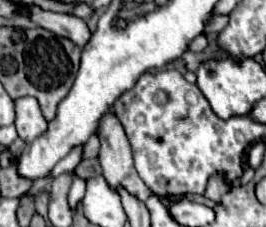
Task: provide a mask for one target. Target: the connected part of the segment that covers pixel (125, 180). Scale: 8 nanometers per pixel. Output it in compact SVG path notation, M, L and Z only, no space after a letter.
M113 110L105 112L99 120L97 134L101 138L99 162L103 166L103 176L111 186L125 186L139 200L147 200L154 194L147 184L137 176L131 158L131 146L123 132L123 126Z

